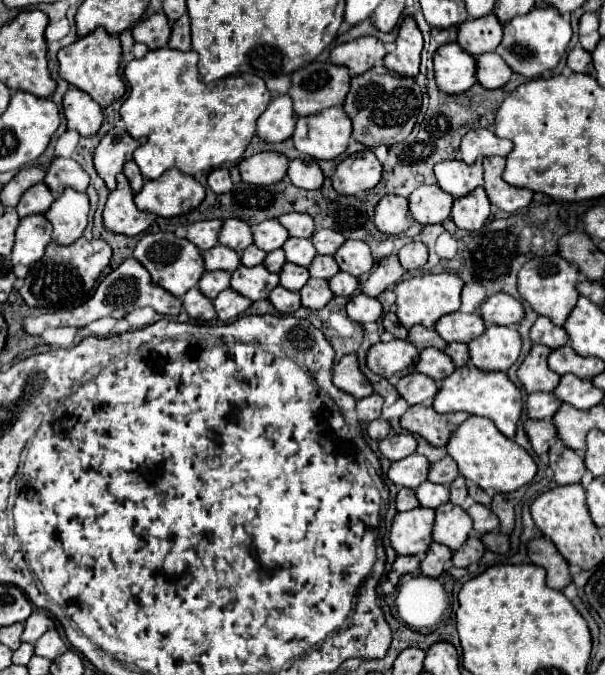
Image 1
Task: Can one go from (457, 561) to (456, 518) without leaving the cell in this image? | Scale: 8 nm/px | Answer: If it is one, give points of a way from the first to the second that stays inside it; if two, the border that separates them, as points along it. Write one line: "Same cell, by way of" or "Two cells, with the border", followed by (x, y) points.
Two cells, with the border (453, 552), (460, 549), (460, 547), (462, 547), (462, 545), (464, 545), (464, 543), (469, 539), (469, 536), (473, 534)

